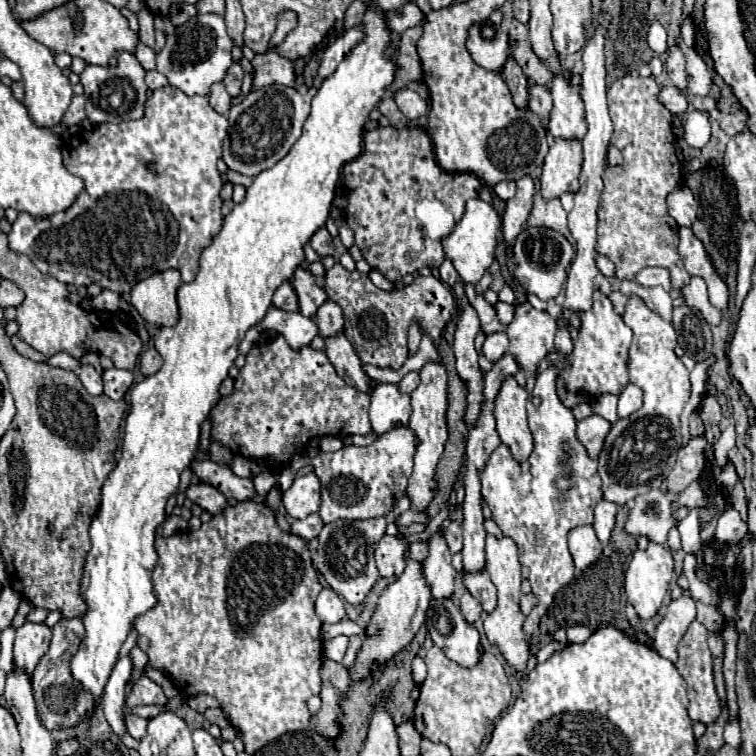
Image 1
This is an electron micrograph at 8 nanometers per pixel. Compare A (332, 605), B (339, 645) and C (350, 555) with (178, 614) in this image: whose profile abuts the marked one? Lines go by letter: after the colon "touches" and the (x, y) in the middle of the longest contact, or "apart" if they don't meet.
A: touches (314, 606)
B: touches (321, 649)
C: touches (317, 570)

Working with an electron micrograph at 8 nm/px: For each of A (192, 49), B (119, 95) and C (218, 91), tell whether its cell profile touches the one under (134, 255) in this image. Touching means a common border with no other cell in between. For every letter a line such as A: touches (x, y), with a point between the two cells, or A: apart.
A: touches (185, 92)
B: touches (125, 120)
C: touches (214, 108)

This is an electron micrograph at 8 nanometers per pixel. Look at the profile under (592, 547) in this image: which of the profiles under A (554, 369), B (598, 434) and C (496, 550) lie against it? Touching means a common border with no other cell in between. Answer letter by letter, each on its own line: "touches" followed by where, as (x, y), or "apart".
A: touches (568, 547)
B: apart
C: apart

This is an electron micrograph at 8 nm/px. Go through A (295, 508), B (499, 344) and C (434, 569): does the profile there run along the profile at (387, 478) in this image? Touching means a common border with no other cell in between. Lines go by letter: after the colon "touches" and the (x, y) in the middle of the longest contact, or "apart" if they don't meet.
A: touches (320, 489)
B: apart
C: apart

